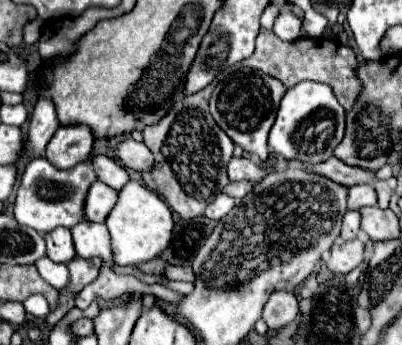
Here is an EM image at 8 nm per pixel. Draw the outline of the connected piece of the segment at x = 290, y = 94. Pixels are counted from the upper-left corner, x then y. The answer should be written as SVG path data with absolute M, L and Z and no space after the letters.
M299 82L289 88L281 100L275 124L269 132L269 146L285 160L301 160L319 164L333 156L335 146L343 140L345 110L333 96L333 88L321 82Z

